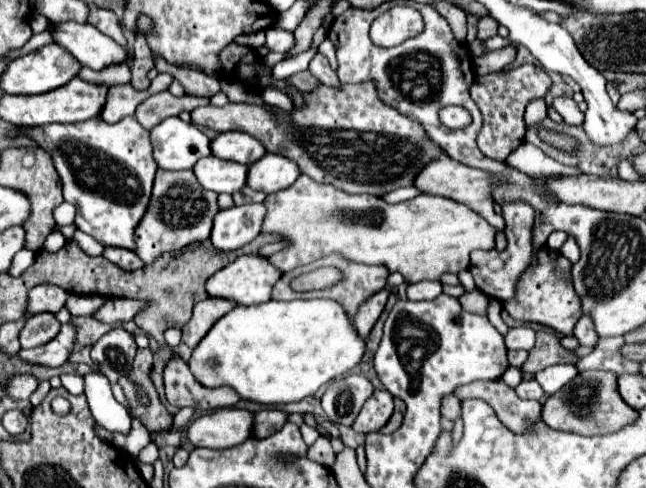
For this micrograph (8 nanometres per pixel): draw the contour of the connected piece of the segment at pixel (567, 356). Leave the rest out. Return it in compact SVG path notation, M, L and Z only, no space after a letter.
M536 331L536 345L528 353L526 363L522 365L522 371L526 373L538 373L546 369L548 365L556 363L576 363L578 355L564 349L560 345L560 337L548 331Z

